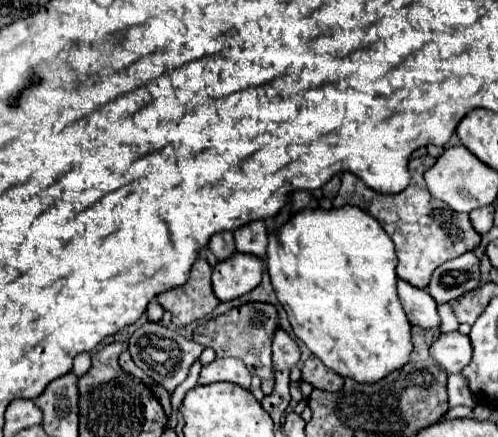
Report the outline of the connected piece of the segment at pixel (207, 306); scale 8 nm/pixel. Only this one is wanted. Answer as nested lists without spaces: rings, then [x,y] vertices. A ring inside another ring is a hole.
[[[200,257],[192,265],[188,283],[156,297],[164,311],[172,313],[174,325],[190,325],[192,321],[198,321],[212,313],[214,307],[220,303],[216,301],[216,295],[212,291],[210,273],[212,267],[206,263],[206,259]]]

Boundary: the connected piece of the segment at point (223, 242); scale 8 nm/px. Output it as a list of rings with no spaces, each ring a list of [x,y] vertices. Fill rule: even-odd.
[[[218,233],[216,237],[212,237],[212,239],[210,239],[208,249],[216,255],[216,259],[218,259],[218,261],[224,261],[224,259],[232,257],[232,255],[236,253],[232,233]]]

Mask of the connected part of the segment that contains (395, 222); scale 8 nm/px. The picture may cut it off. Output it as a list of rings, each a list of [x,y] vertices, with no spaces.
[[[342,173],[342,187],[334,197],[332,205],[342,207],[346,203],[360,207],[362,211],[368,211],[382,225],[382,229],[390,235],[390,239],[396,245],[398,277],[418,289],[424,289],[428,285],[436,267],[466,251],[476,249],[482,241],[476,229],[472,229],[470,217],[466,213],[452,211],[446,203],[434,199],[424,185],[410,183],[410,187],[398,195],[380,195],[362,185],[352,173]]]

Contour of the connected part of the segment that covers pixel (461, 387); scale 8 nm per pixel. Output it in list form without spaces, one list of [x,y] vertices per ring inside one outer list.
[[[462,373],[448,375],[448,399],[450,399],[450,407],[456,407],[456,405],[476,407],[476,397],[468,389],[468,383]]]

